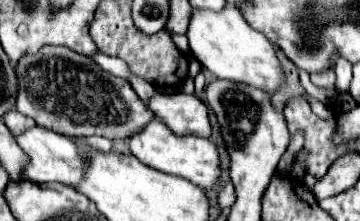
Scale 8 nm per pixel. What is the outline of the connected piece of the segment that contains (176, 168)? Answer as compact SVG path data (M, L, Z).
M160 120L150 122L140 134L130 138L130 152L146 166L174 176L184 176L204 190L210 190L220 180L220 156L216 144L200 136L176 136Z

